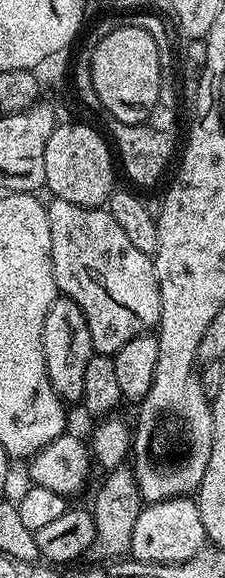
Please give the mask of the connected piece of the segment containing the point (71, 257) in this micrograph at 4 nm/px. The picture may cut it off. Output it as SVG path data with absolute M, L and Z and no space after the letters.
M55 198L48 200L46 207L50 222L52 273L57 289L82 306L82 314L86 314L86 322L90 326L93 353L113 357L126 342L151 333L160 323L160 291L153 257L130 243L130 238L126 238L118 222L114 222L107 207L74 206L74 202Z

